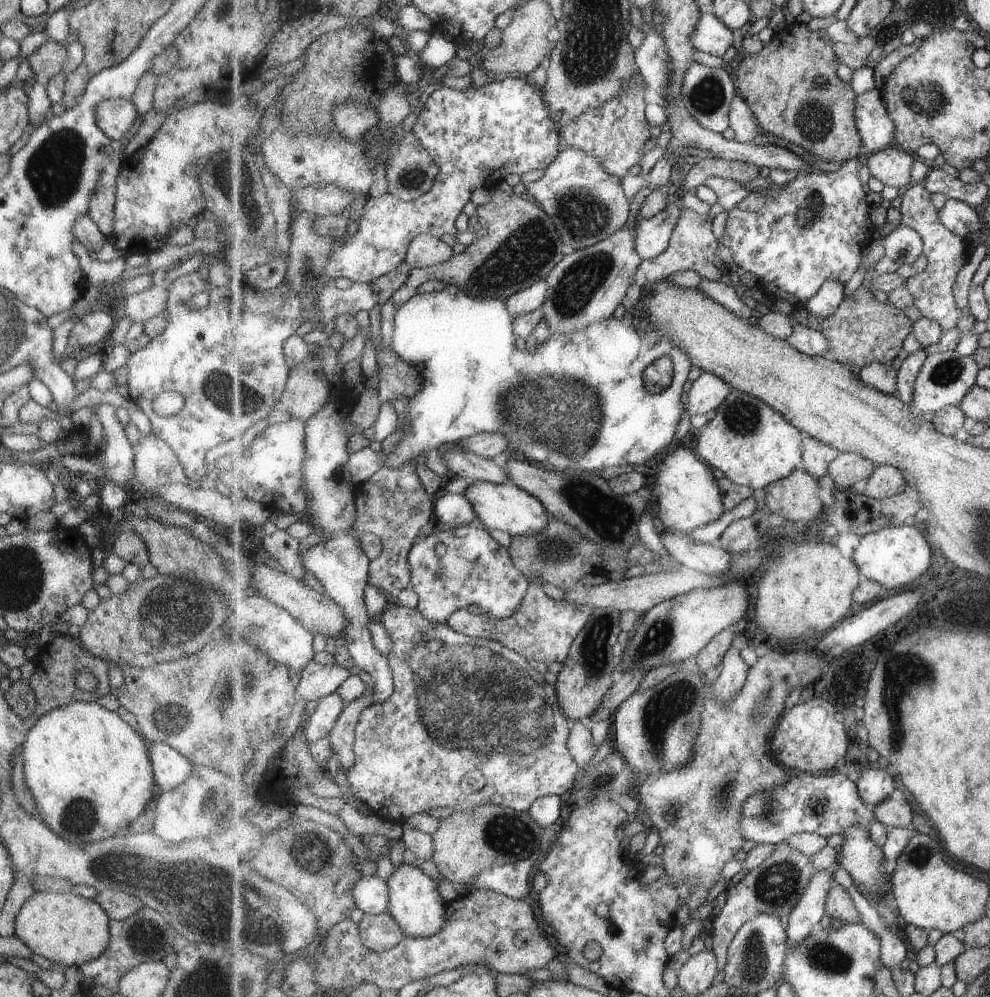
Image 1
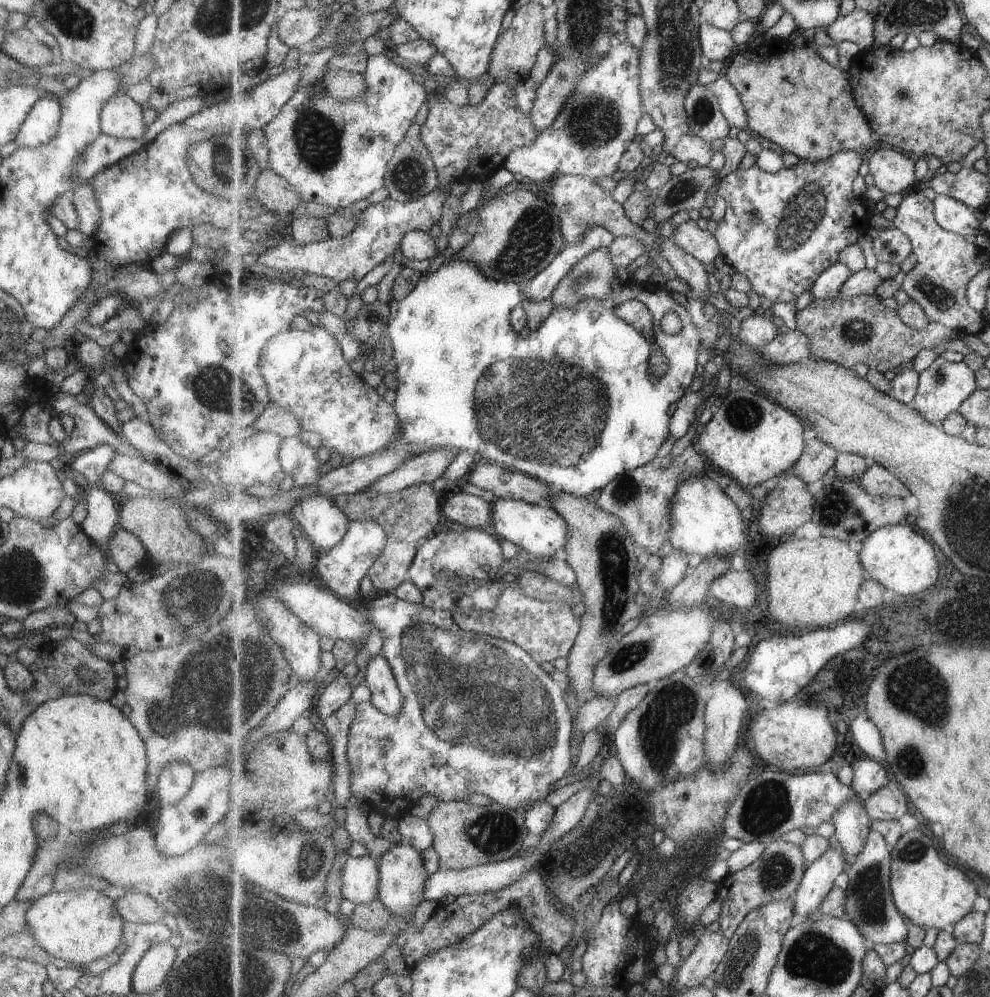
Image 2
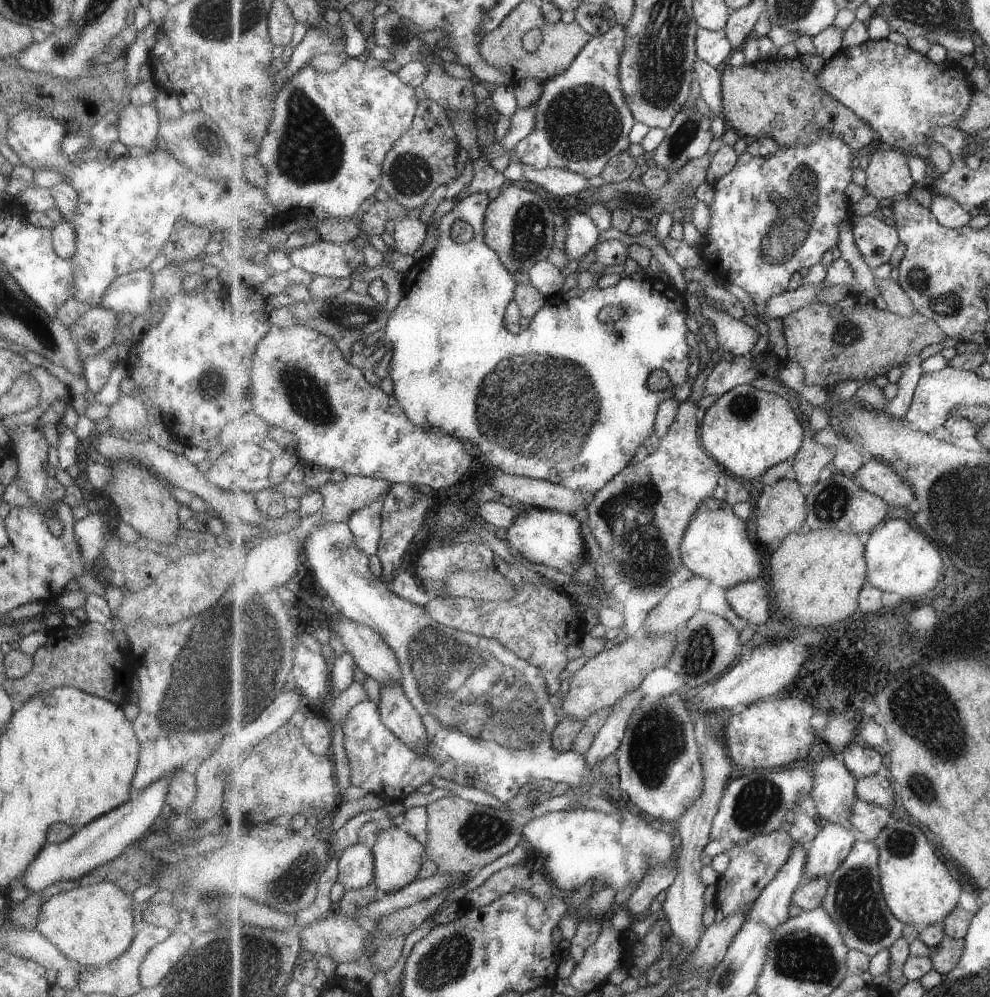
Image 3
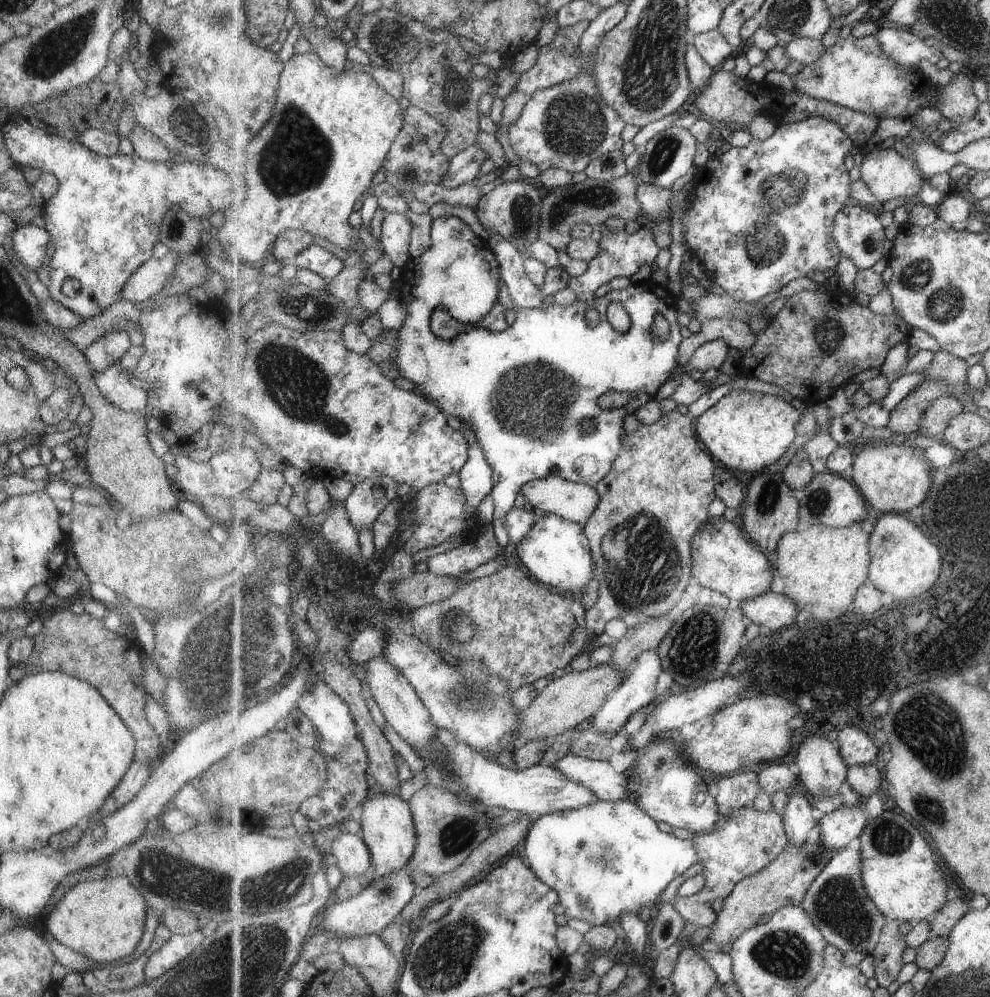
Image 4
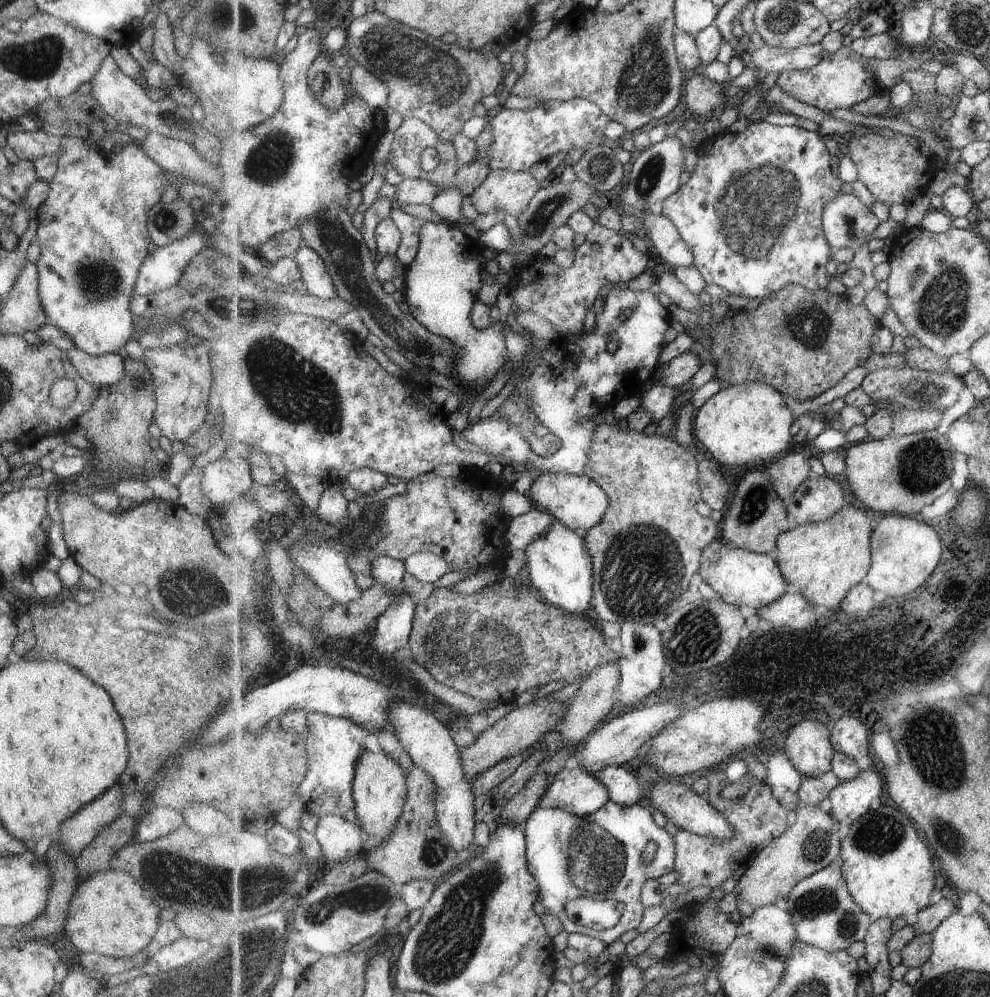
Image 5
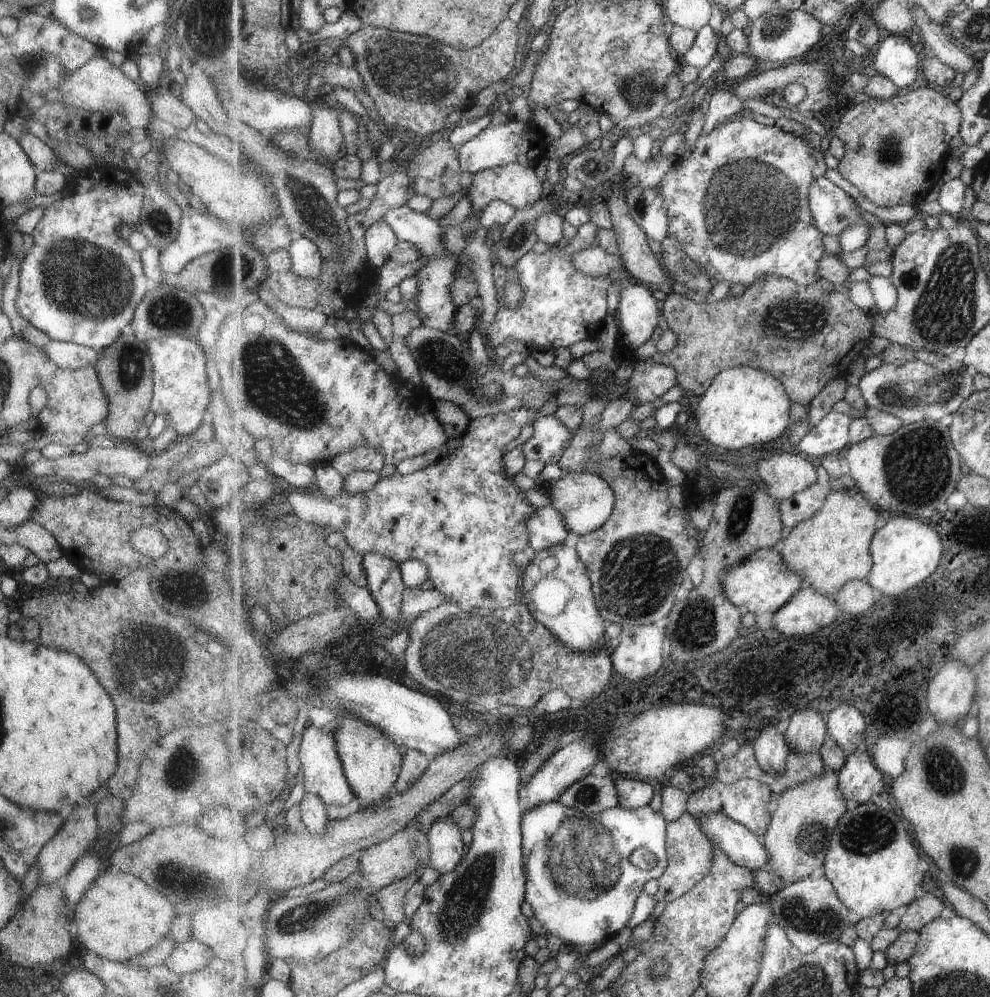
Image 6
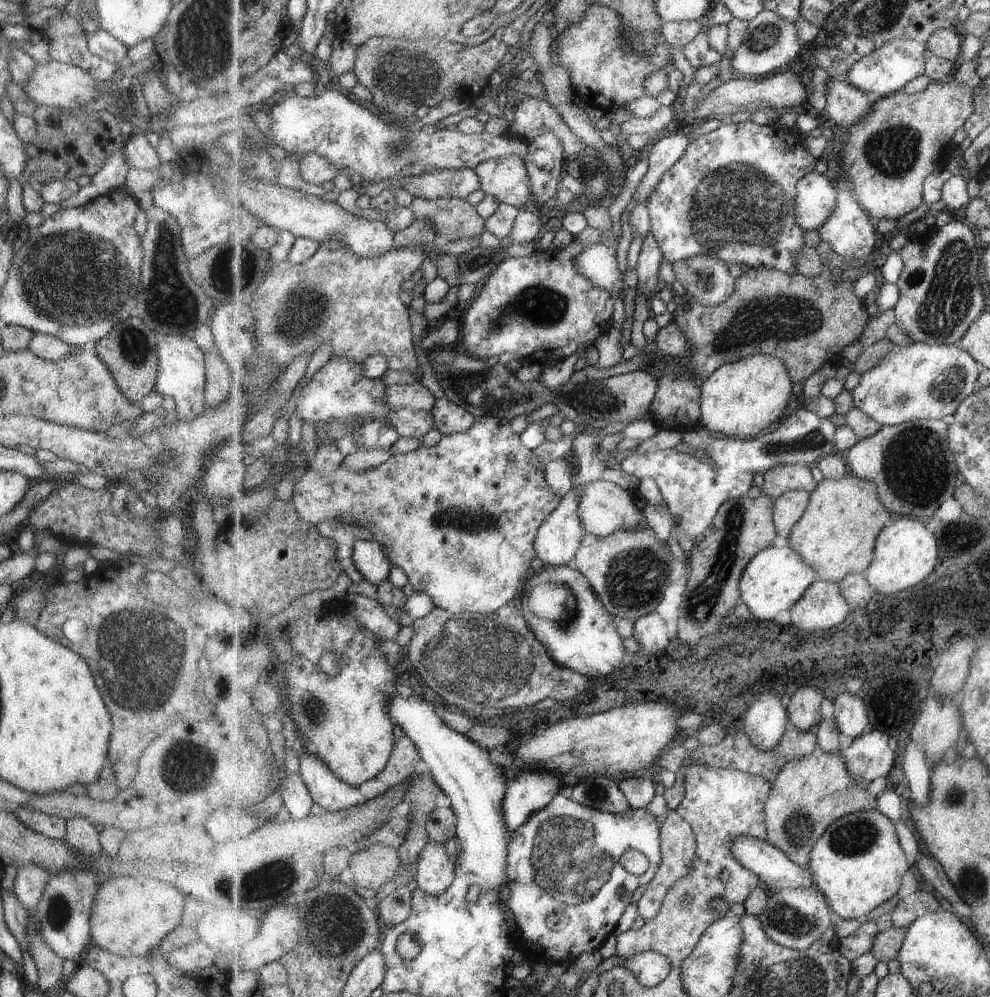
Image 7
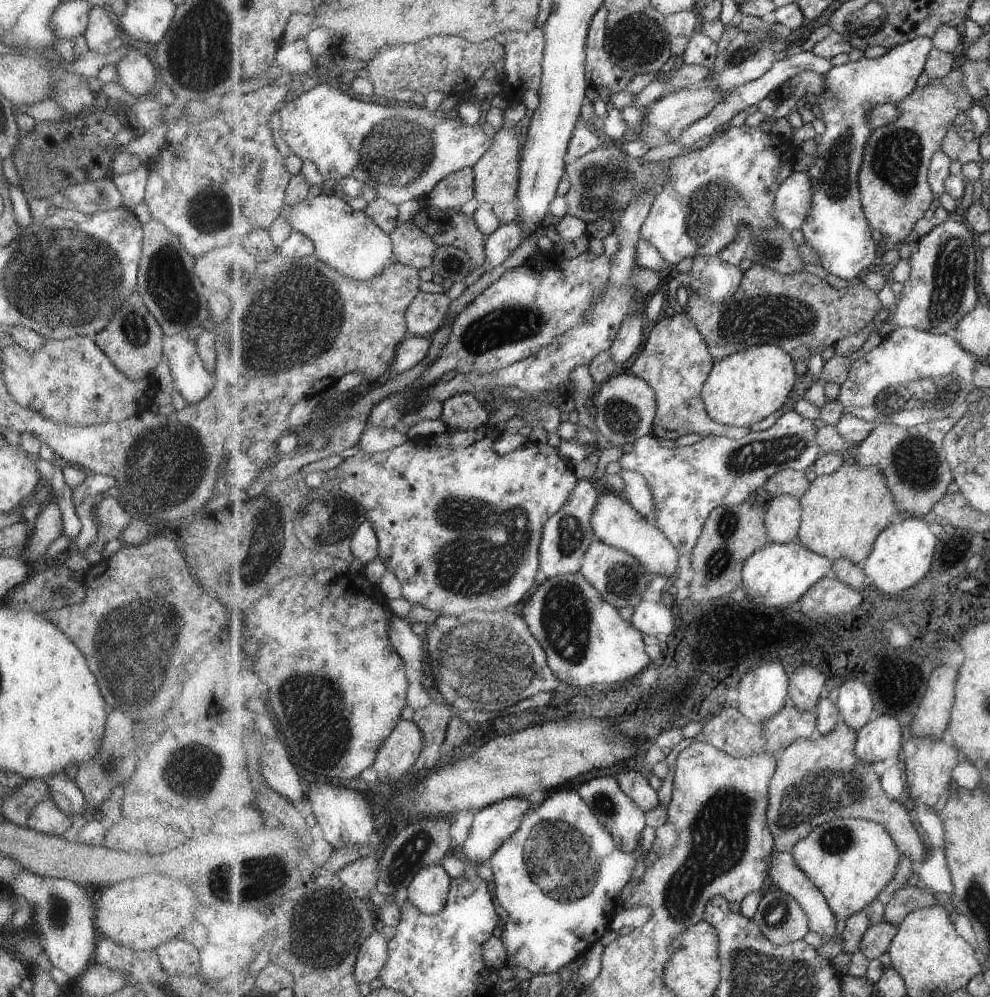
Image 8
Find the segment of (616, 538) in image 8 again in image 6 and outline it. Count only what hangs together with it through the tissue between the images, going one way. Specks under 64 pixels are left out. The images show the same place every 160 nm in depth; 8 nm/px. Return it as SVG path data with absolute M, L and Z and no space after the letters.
M564 473L559 479L549 482L548 494L552 504L563 513L569 530L577 537L600 529L610 519L616 504L616 492L601 475L595 473Z

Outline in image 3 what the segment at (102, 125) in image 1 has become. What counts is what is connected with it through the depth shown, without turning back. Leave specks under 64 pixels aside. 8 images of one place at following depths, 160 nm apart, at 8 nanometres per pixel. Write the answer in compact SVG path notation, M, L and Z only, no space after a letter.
M127 102L116 116L118 141L127 148L137 146L147 152L161 147L157 138L157 126L158 117L153 102L139 106Z

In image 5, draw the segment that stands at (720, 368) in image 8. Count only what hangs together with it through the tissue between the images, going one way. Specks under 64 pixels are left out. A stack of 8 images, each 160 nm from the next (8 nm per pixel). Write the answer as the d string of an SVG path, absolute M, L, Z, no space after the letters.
M759 382L723 388L698 409L694 420L696 440L721 464L752 468L768 464L791 446L791 428L797 420L785 404L783 393L773 385Z

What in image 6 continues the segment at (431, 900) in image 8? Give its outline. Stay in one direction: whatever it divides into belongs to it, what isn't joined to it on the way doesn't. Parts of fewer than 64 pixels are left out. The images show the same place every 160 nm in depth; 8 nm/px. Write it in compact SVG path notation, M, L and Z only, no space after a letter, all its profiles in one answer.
M448 815L436 820L428 830L432 844L432 864L439 876L450 873L468 853L461 827Z

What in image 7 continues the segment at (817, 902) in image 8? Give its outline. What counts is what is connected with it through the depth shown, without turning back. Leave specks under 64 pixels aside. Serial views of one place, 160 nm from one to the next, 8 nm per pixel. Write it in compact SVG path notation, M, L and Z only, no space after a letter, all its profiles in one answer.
M757 837L736 838L732 844L732 853L742 865L760 876L763 885L770 892L778 893L782 889L799 887L809 887L812 890L815 885L803 867L767 840Z

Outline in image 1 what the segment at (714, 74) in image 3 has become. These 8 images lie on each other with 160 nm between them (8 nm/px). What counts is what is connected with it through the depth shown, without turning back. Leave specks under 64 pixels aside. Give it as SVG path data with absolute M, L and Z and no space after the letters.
M738 93L730 106L730 128L735 132L735 140L752 143L757 135L763 134L760 122L748 105L748 101Z

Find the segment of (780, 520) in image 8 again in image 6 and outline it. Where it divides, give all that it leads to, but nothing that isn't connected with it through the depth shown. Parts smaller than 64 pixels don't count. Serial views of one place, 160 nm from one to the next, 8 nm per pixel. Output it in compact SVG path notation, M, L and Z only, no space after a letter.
M813 484L813 487L781 501L779 510L784 525L793 529L801 522L817 514L825 506L828 494L827 486L823 487L821 484Z

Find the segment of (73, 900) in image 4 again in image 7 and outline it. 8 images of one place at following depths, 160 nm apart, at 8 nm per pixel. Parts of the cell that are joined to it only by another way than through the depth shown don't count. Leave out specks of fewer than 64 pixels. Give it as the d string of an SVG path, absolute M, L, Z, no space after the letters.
M117 876L98 883L89 908L90 945L116 956L145 956L177 926L183 896L169 884L147 876Z

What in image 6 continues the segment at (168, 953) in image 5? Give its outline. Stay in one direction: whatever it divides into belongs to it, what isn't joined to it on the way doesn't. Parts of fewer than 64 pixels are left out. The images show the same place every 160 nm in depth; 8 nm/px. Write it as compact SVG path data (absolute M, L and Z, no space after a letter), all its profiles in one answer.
M185 940L171 950L171 954L163 960L162 965L175 974L183 974L183 972L193 972L193 970L201 968L211 958L213 958L213 954L207 946L203 946L195 940Z

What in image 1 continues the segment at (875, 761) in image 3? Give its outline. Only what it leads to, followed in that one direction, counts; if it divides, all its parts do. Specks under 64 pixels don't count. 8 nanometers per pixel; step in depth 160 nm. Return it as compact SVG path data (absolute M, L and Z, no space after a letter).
M870 765L861 770L861 776L856 784L865 803L871 803L877 807L883 800L891 798L891 794L897 790L894 778L885 770L875 770Z

